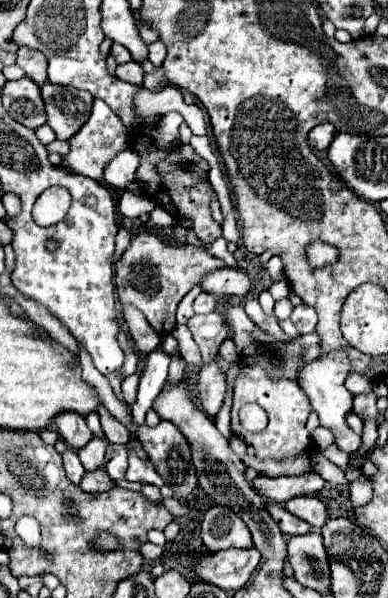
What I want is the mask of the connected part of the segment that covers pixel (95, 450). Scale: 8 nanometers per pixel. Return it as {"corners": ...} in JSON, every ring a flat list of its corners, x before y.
{"corners":[[92,436,92,440,78,450,78,456,84,464,86,470,94,470,98,466,102,466,104,462,104,454,106,454,106,448,108,448,108,440,106,438,98,438,98,436]]}

